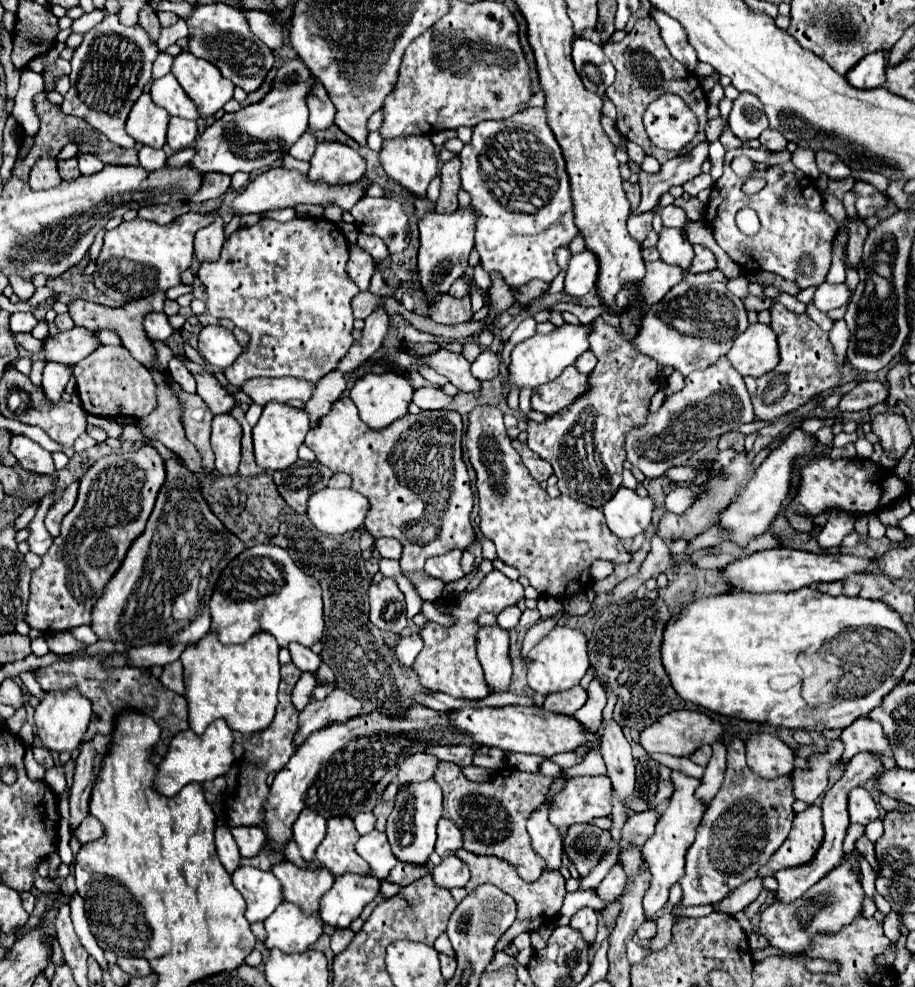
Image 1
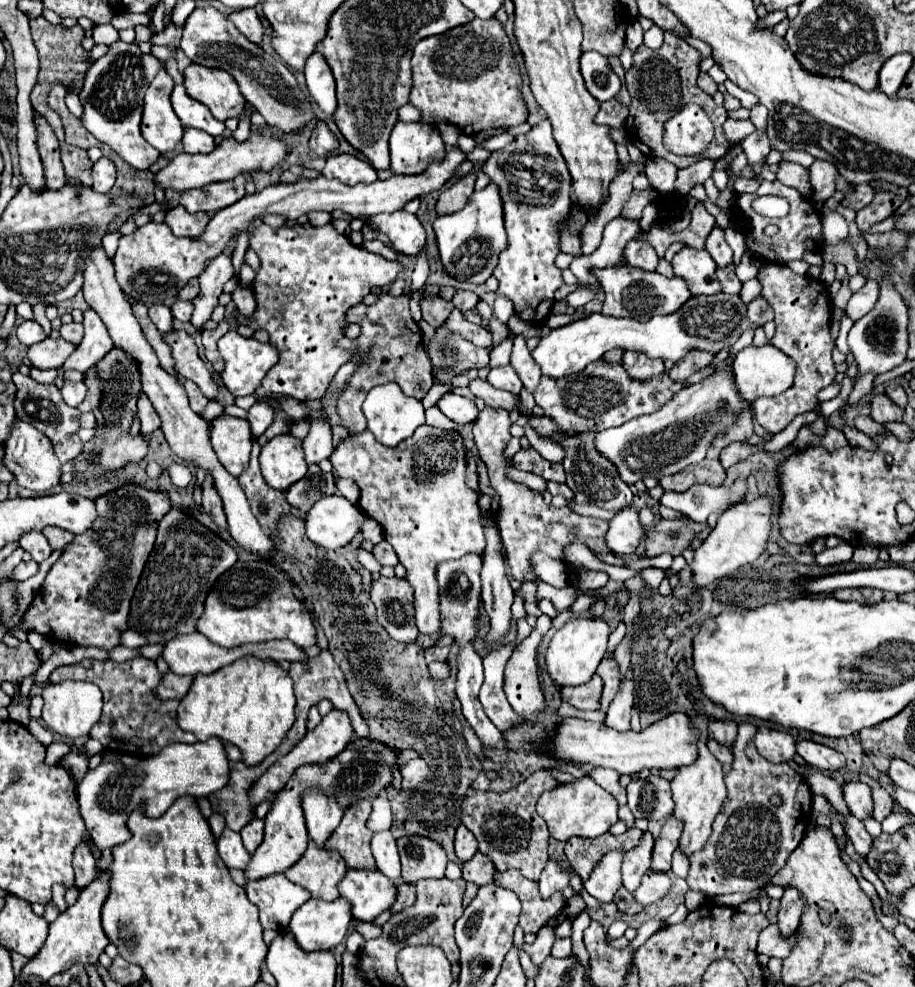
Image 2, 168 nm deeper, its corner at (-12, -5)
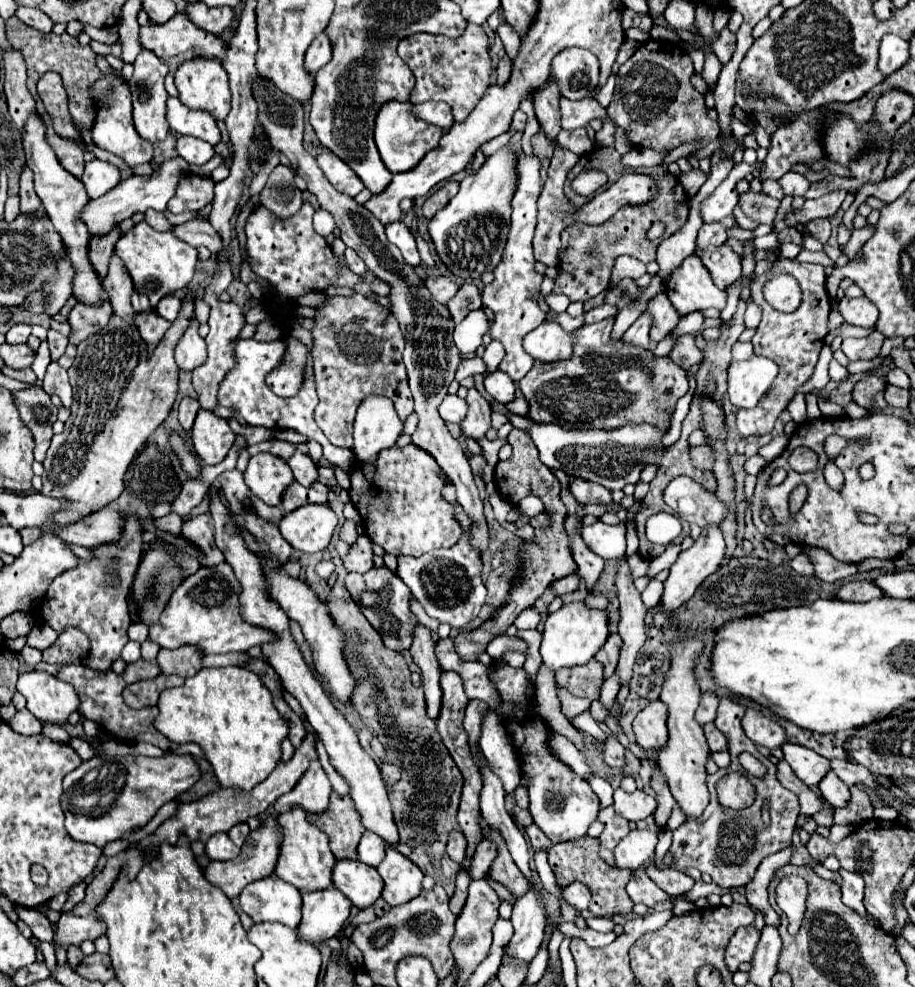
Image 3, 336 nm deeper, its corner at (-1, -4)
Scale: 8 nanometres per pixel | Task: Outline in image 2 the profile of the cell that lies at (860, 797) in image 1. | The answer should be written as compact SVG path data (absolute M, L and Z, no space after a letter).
M848 781L842 787L844 793L844 801L848 805L848 809L860 819L870 819L872 817L872 797L870 797L870 787L866 783L860 781Z

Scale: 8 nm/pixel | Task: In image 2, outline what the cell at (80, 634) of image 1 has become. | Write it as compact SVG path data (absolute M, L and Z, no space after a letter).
M128 631L128 633L124 633L124 635L122 635L122 641L124 641L126 647L142 647L144 643L148 643L148 639L146 639L142 633L138 633L138 631Z

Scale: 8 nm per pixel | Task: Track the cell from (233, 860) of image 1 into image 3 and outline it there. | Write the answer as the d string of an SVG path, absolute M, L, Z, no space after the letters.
M217 832L217 836L211 836L207 840L205 852L211 860L233 860L235 856L239 856L239 848L223 832Z

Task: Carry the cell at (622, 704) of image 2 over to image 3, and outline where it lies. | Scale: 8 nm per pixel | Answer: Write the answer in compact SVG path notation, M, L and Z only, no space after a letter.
M621 562L617 572L617 588L619 588L619 602L621 602L621 620L619 620L619 636L623 640L621 652L619 652L619 664L615 674L619 676L621 686L629 684L633 676L633 664L639 648L645 644L645 632L647 632L647 608L641 600L641 594L633 586L633 580L629 576L627 562Z

